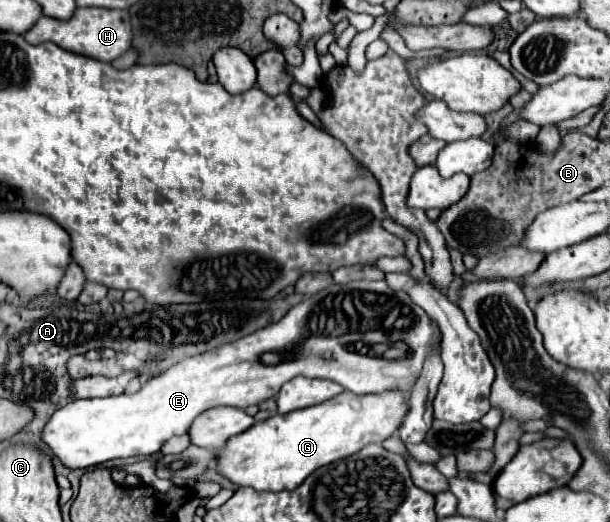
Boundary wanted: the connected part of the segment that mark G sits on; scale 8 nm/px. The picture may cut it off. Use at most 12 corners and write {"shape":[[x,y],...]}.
{"shape":[[352,394],[274,414],[214,450],[256,492],[396,434],[404,394]]}

